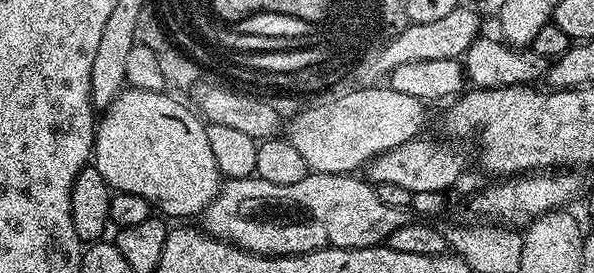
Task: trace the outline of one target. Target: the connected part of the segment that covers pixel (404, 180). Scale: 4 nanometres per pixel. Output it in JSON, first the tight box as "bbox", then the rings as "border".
{"bbox":[365,136,467,195],"border":[[[420,136],[412,142],[389,148],[389,152],[379,154],[367,163],[365,174],[375,186],[397,184],[406,188],[411,195],[417,192],[447,192],[467,170],[467,154],[462,150],[464,147],[459,146],[450,146],[447,142],[430,142],[427,136]]]}

